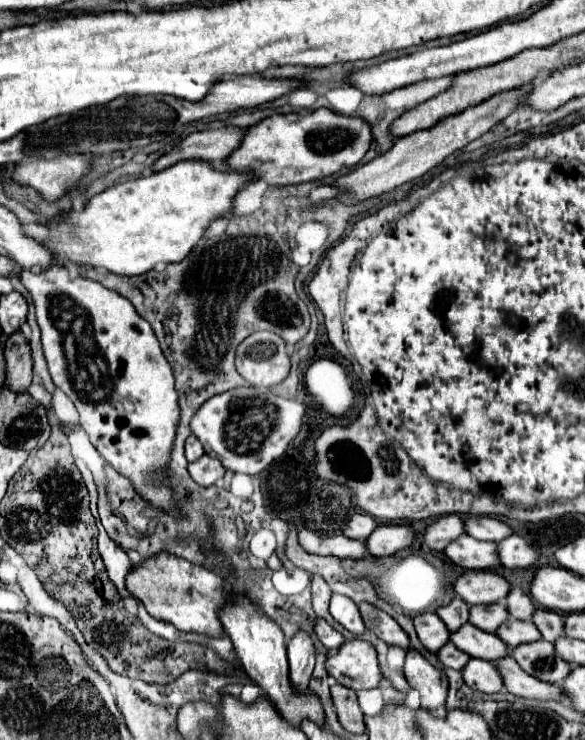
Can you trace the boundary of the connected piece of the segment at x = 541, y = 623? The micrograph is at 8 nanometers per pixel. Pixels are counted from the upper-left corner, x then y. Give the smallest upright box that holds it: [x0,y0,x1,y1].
[532,610,564,642]

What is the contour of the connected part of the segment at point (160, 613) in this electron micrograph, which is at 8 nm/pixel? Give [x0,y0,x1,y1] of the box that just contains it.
[126,552,226,636]

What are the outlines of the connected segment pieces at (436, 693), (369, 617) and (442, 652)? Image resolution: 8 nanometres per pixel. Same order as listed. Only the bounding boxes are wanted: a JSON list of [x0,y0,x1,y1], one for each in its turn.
[[404,650,448,710],[358,604,408,650],[436,644,470,670]]

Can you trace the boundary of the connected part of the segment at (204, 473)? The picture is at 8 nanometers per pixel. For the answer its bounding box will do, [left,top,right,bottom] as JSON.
[188,454,224,486]

